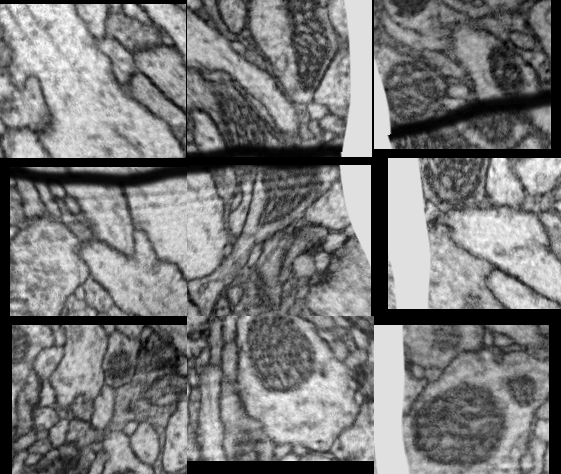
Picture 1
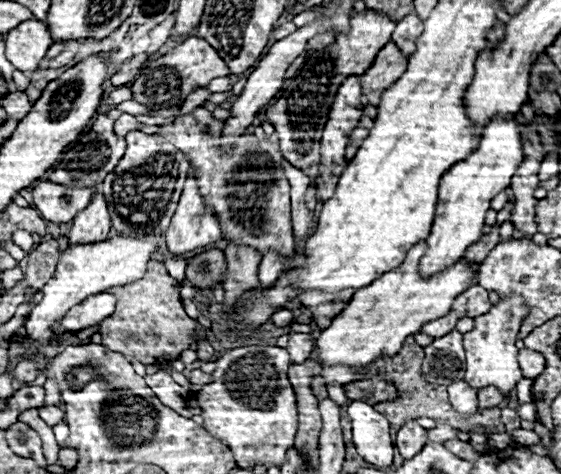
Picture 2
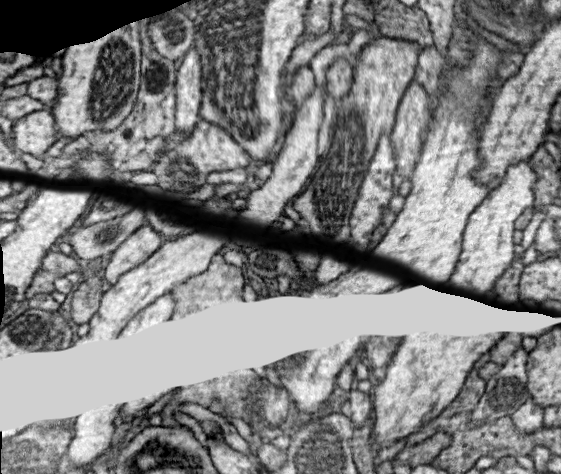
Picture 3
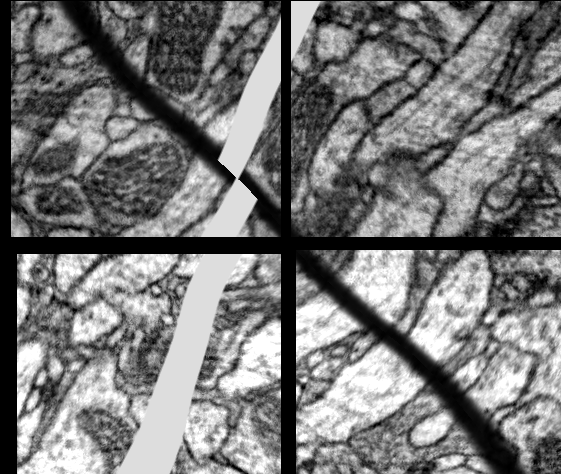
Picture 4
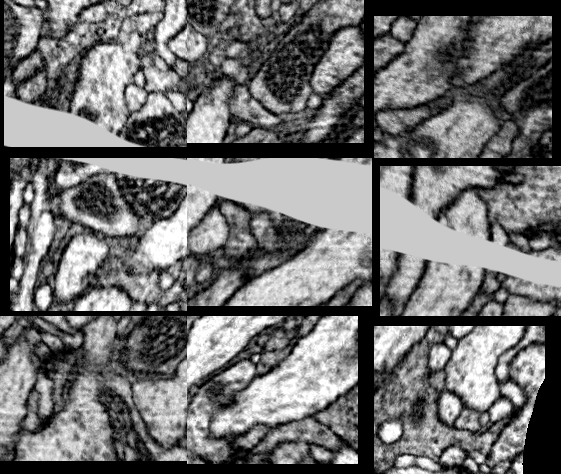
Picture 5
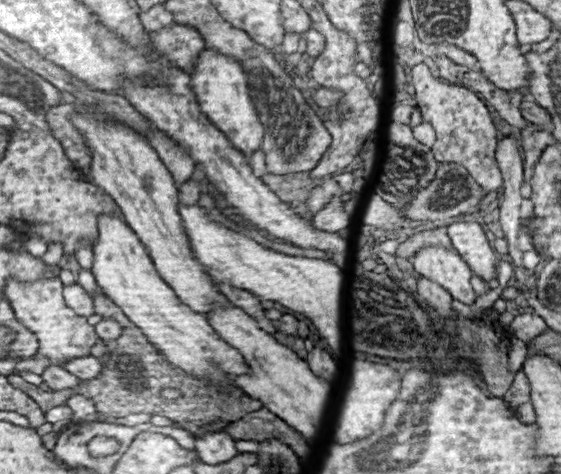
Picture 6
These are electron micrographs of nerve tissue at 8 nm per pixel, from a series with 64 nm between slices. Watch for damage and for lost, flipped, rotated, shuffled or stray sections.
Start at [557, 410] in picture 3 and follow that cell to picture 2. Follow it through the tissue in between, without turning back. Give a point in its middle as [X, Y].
[491, 398]

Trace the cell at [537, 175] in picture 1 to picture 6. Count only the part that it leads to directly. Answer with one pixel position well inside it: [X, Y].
[453, 192]

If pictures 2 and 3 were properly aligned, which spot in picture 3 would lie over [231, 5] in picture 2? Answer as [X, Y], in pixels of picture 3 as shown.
[233, 62]

